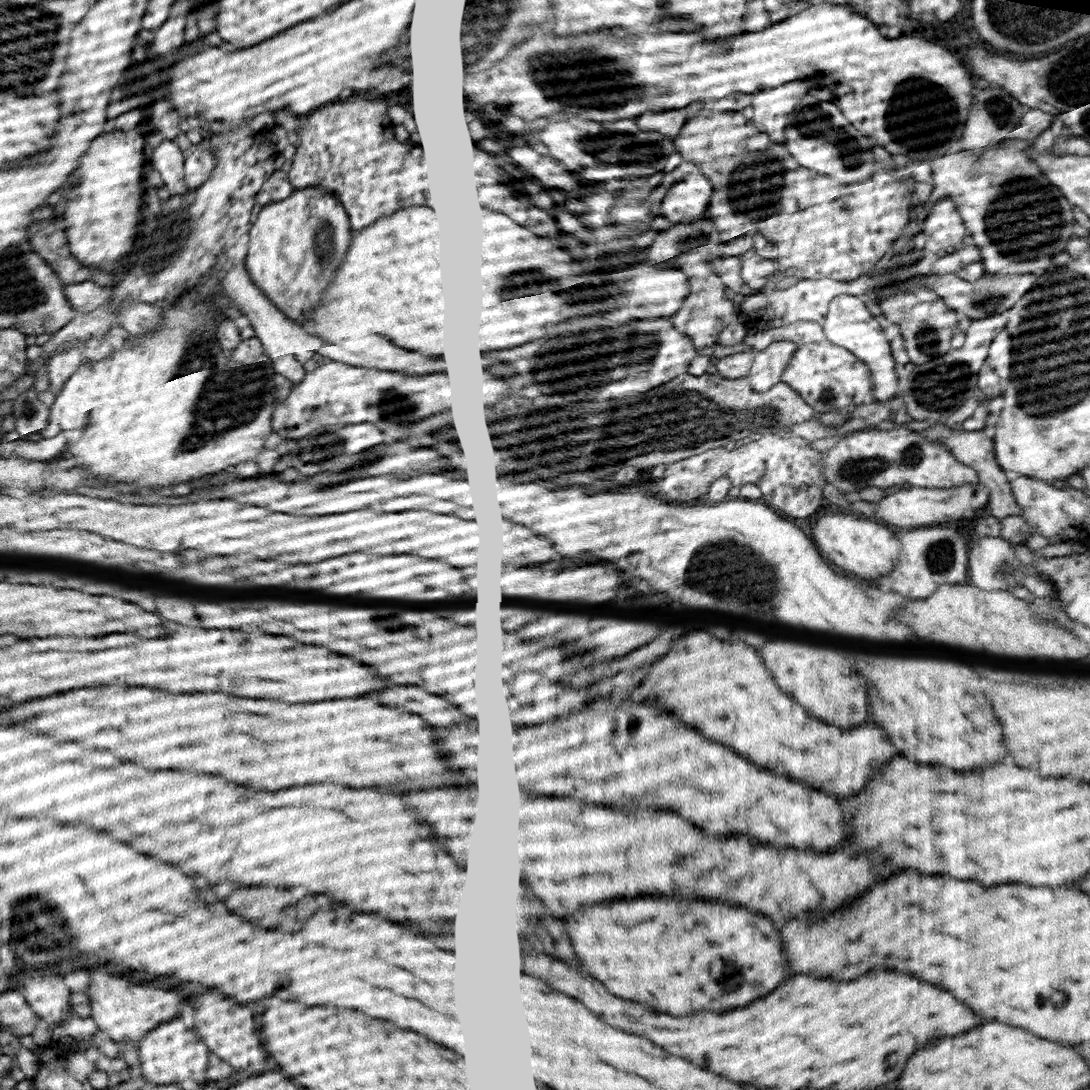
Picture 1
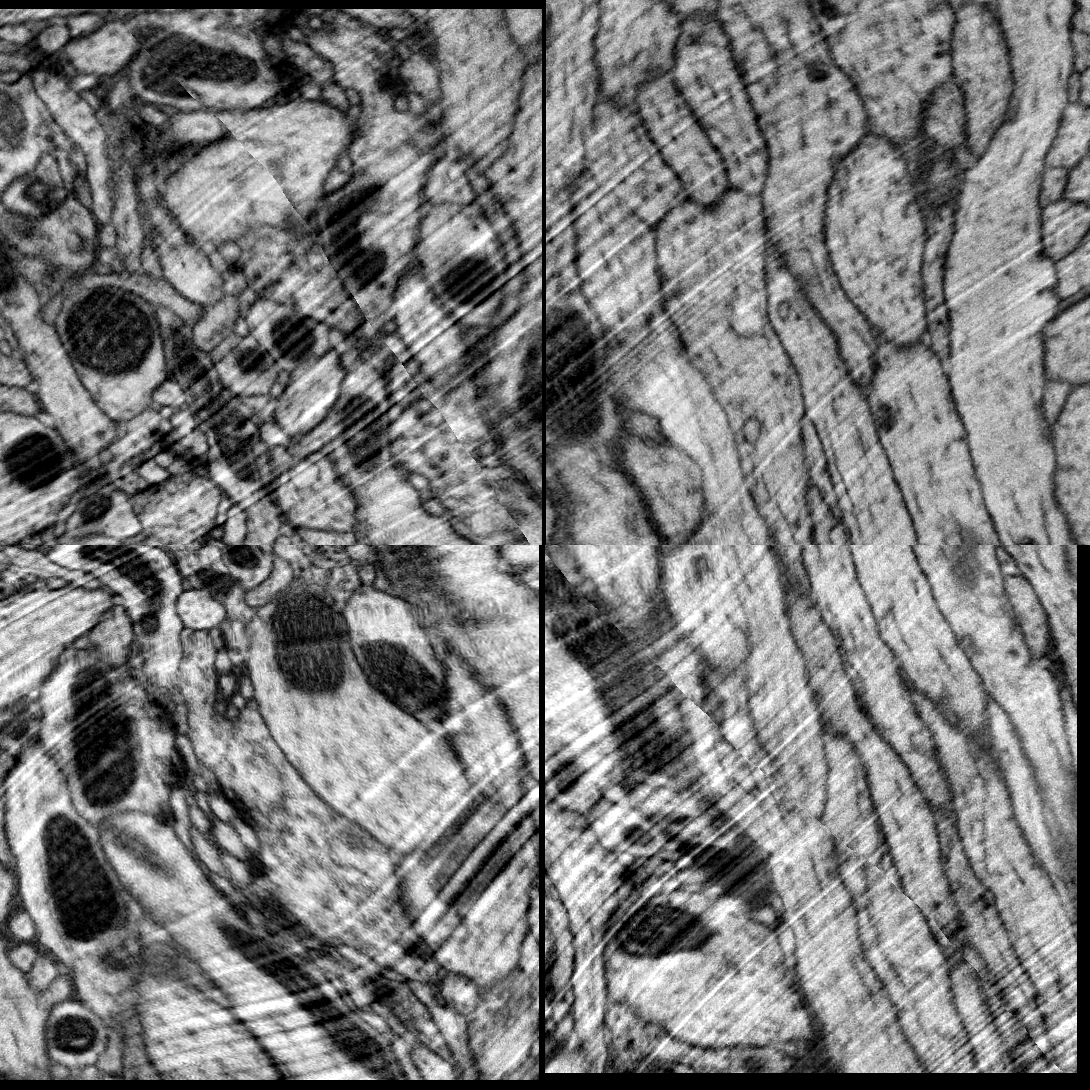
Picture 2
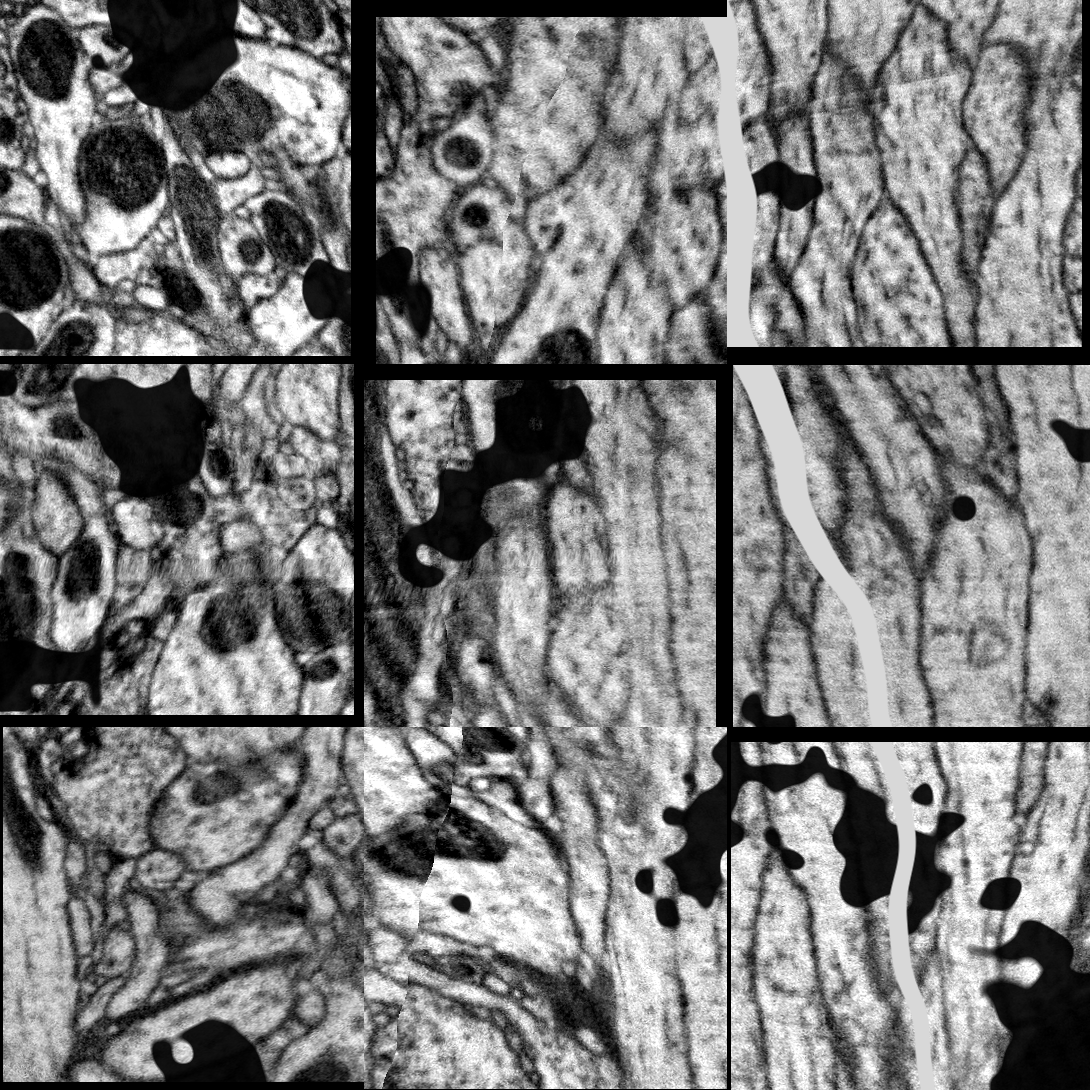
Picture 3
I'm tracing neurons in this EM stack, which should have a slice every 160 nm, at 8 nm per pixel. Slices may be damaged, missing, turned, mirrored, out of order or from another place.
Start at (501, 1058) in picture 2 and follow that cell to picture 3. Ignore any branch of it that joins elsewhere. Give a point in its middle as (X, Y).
(328, 681)

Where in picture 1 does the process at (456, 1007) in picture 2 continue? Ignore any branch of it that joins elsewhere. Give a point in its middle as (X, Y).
(277, 188)

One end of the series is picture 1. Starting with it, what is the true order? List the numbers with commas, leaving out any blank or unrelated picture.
1, 3, 2

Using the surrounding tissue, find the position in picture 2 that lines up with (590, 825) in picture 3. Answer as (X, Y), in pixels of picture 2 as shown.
(758, 871)

